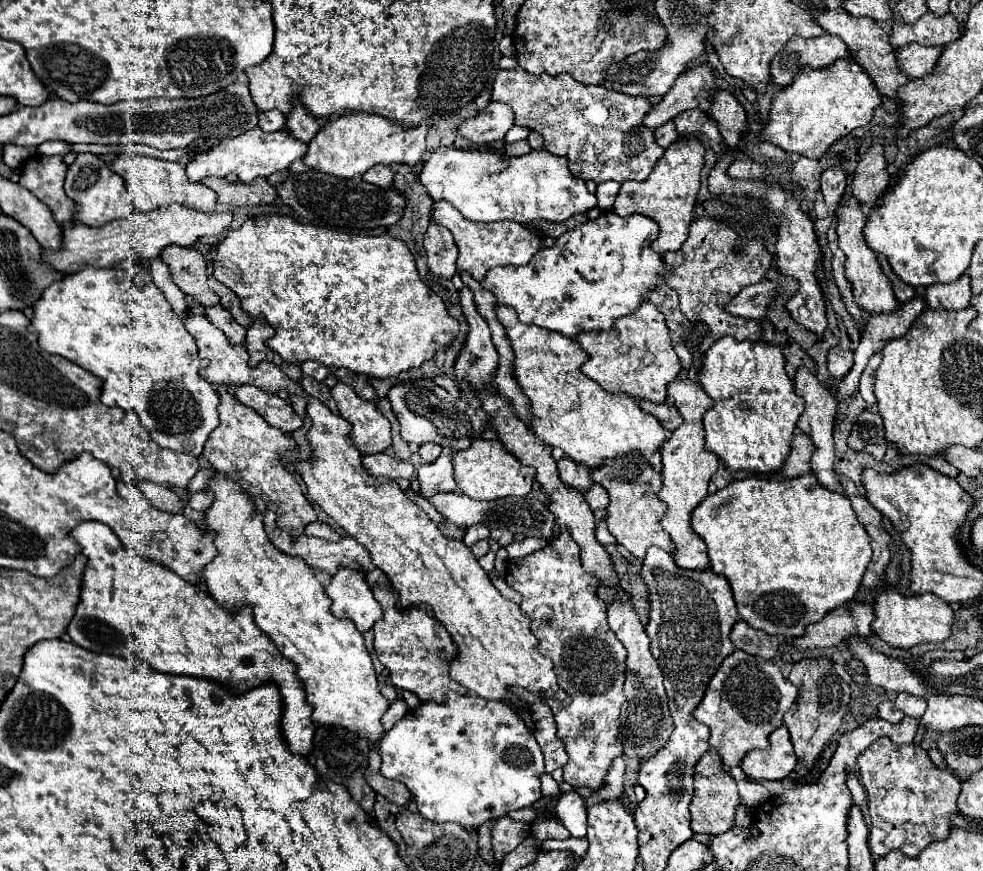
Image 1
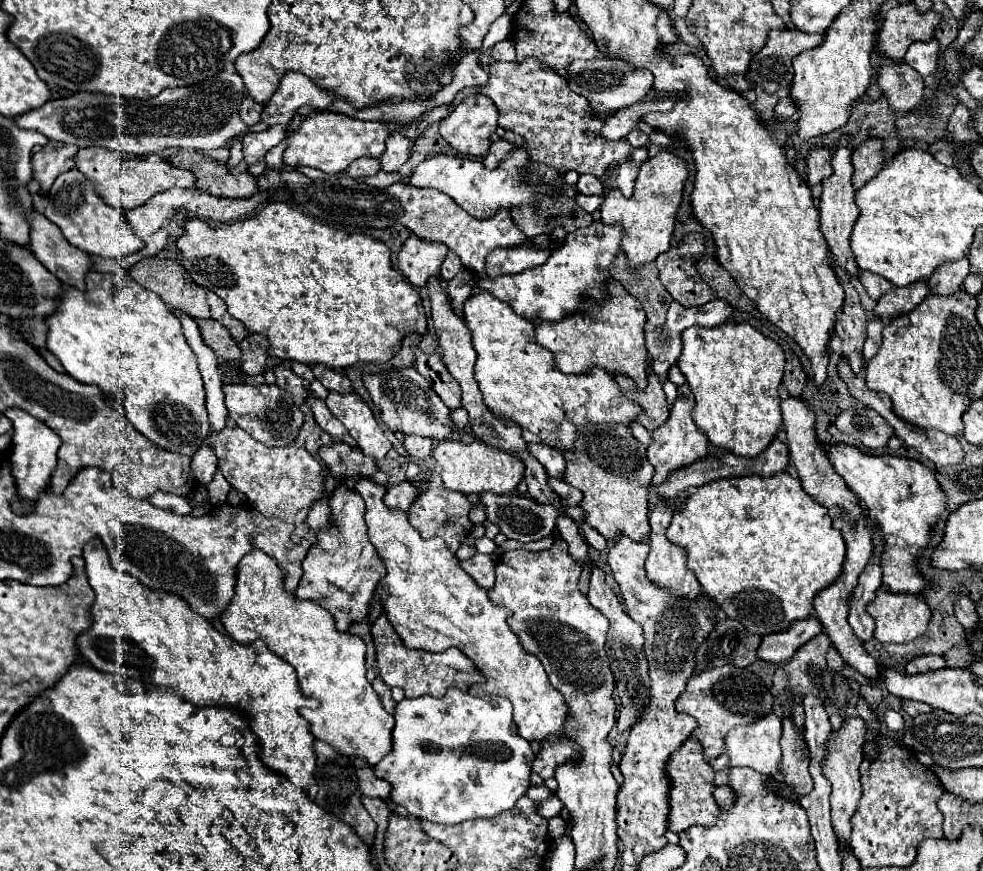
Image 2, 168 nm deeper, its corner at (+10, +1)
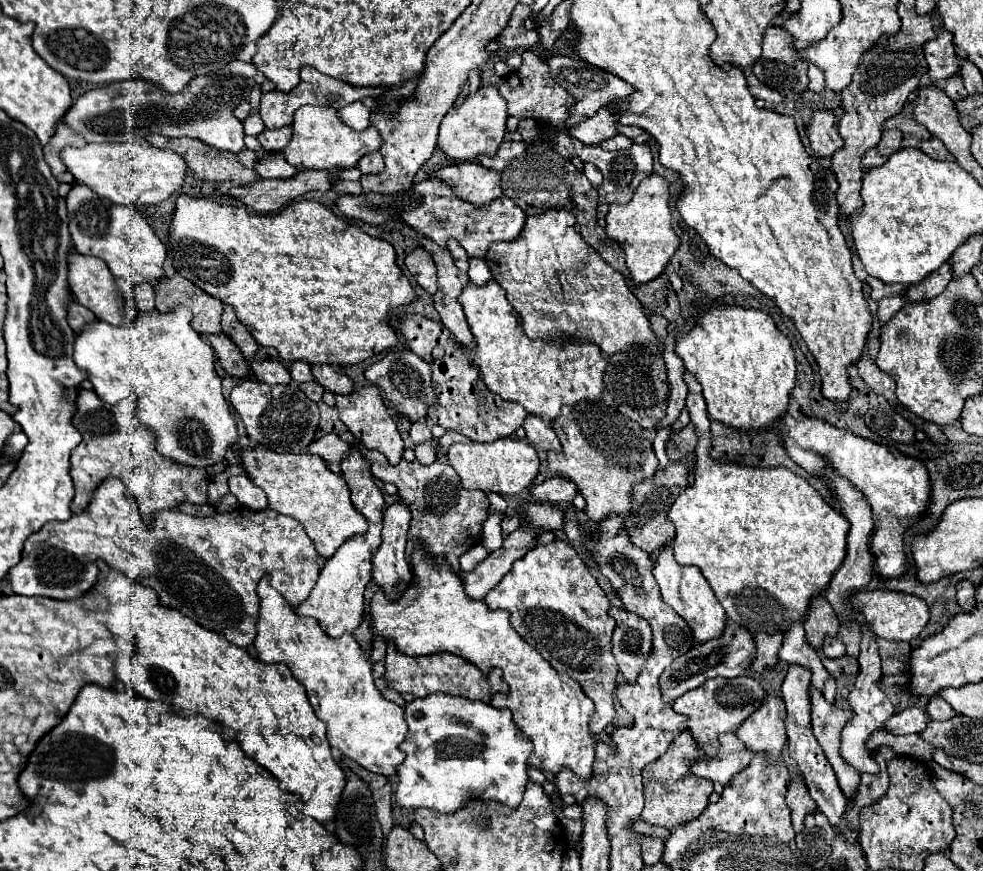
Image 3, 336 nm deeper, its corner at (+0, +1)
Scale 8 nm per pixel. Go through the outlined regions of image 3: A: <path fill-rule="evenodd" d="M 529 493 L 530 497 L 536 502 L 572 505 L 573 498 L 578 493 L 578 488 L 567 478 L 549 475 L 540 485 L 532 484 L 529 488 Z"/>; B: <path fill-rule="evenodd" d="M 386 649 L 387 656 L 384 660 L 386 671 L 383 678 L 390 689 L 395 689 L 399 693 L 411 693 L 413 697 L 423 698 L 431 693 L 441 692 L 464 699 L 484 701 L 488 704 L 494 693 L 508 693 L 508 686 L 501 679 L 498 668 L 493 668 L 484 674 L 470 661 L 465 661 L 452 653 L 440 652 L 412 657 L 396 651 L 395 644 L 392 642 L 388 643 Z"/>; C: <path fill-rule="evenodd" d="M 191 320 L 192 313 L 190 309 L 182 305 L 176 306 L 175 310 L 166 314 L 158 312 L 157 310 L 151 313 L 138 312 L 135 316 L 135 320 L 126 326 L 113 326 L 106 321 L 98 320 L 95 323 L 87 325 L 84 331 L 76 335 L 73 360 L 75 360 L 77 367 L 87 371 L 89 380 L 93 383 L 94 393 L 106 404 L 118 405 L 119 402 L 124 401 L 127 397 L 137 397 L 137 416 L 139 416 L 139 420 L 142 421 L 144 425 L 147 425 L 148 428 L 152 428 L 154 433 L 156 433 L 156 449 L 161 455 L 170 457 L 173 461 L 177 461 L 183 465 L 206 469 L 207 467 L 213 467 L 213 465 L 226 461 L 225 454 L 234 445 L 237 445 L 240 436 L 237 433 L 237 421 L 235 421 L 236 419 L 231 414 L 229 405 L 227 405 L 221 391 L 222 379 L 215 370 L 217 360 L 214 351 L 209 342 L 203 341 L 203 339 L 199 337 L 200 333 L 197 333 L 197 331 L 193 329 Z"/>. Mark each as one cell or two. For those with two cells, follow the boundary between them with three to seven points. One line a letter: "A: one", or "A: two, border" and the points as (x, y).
A: one
B: one
C: one

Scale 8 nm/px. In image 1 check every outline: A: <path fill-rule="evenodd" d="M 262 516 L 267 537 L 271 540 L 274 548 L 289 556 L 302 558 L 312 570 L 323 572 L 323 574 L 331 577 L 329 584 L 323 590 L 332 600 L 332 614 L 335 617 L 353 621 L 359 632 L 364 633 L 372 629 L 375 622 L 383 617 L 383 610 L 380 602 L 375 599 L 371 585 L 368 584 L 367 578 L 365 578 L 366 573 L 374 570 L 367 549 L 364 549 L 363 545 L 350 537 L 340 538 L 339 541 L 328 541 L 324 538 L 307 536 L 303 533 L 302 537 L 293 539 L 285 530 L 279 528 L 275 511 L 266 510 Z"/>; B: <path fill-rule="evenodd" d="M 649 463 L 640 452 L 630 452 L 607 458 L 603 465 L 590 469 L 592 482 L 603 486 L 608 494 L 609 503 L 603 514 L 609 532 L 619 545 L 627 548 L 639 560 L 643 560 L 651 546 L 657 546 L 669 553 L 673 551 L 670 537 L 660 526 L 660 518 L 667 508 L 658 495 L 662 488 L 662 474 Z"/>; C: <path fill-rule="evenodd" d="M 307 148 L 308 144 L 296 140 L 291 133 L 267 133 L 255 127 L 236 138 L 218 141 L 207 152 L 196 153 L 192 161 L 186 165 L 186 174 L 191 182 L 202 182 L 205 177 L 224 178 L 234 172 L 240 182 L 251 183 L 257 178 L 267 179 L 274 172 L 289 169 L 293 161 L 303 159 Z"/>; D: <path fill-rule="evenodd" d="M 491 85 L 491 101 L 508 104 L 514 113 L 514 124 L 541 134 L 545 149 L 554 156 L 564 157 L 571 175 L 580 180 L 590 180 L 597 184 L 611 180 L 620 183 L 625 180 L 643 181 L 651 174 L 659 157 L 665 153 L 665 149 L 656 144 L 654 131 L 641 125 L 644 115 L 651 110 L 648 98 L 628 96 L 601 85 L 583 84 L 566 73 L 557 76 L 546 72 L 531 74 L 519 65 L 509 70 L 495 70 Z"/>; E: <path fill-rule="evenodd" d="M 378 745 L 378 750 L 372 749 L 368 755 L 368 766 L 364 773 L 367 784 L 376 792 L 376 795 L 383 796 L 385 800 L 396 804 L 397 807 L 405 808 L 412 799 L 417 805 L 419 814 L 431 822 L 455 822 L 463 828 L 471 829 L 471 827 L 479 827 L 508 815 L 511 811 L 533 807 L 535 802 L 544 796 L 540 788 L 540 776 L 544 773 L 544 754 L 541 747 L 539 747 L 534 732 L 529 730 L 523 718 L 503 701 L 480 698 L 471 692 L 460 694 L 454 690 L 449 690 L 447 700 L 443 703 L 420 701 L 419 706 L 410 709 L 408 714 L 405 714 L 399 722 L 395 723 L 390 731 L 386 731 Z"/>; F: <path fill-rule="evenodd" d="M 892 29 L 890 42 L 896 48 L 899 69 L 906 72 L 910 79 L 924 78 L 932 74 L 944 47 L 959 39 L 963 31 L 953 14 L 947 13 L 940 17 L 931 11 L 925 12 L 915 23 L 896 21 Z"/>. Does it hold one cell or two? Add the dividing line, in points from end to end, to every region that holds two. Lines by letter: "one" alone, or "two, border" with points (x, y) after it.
A: two, border (365, 573), (360, 569), (341, 566), (331, 577)
B: one
C: one
D: one
E: two, border (378, 750), (381, 761), (379, 766), (380, 773), (385, 777), (400, 781), (412, 798)
F: two, border (943, 47), (911, 42), (896, 49)

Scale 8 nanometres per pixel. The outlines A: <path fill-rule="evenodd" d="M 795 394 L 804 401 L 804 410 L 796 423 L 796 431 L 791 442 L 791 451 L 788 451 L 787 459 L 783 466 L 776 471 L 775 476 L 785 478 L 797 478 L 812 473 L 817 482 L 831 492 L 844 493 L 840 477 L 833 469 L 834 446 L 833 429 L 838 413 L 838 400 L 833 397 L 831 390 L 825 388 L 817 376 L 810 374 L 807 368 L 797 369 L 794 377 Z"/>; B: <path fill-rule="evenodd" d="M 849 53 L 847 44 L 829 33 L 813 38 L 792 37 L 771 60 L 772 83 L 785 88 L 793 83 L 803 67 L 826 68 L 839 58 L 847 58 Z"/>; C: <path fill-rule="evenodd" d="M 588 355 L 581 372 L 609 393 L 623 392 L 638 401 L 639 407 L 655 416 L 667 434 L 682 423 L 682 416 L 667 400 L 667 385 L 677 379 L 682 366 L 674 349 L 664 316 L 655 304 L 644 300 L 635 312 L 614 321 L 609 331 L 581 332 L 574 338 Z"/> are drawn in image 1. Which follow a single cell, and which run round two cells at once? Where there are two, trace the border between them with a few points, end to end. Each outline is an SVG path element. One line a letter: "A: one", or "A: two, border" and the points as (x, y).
A: two, border (796, 429), (802, 431), (814, 445), (813, 452), (809, 456), (810, 470), (812, 472)
B: one
C: two, border (637, 400), (643, 398), (656, 403), (667, 400)

